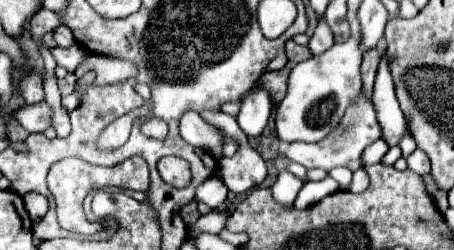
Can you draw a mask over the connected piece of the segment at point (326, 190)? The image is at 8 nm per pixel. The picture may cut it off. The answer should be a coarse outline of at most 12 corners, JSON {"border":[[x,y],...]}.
{"border":[[331,176],[305,182],[293,206],[309,208],[337,190]]}

